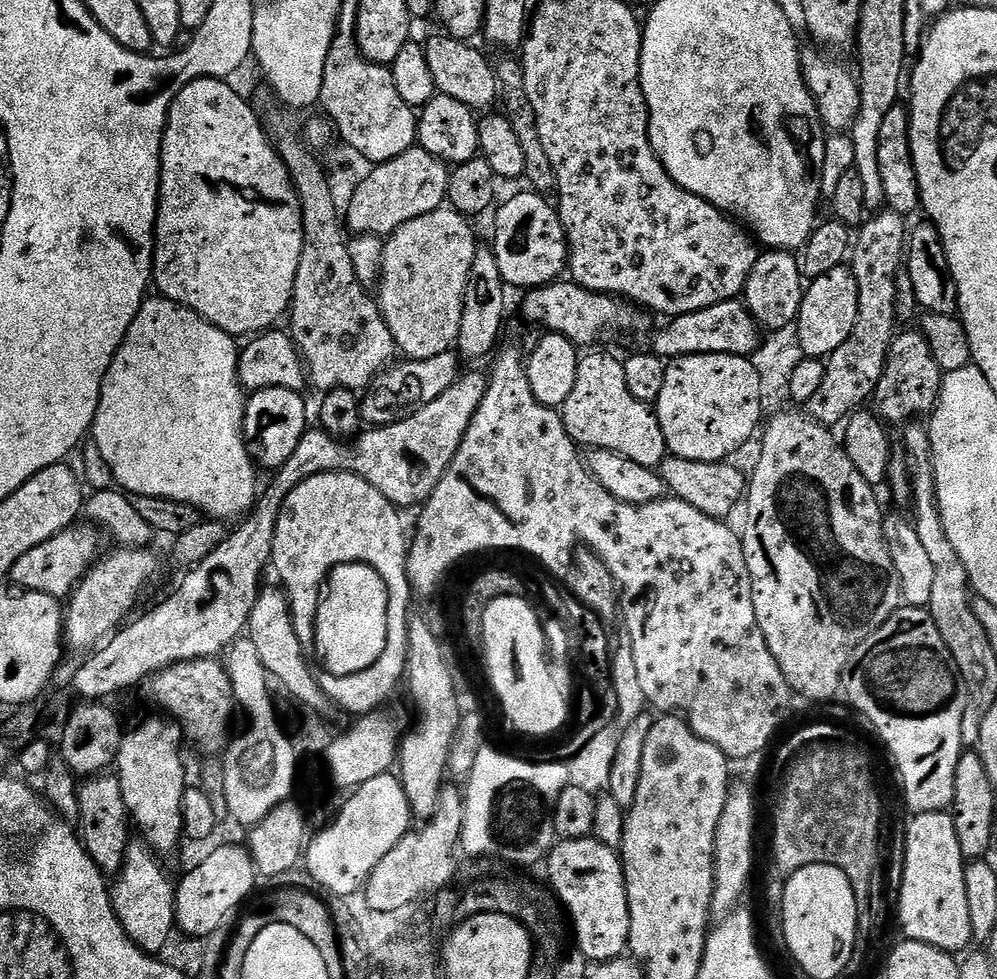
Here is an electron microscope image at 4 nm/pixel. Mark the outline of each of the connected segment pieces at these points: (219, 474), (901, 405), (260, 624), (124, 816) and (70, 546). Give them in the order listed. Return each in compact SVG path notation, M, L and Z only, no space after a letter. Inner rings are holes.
M163 298L145 299L143 306L138 310L138 314L134 318L134 322L130 322L130 330L126 330L126 338L122 342L122 346L118 350L118 354L114 354L114 362L110 362L110 370L106 370L106 378L102 382L102 394L98 402L98 410L94 414L94 422L92 423L92 430L90 433L90 440L96 443L96 452L104 459L106 467L112 471L112 476L117 480L115 483L119 485L125 493L132 493L134 495L150 495L154 498L173 499L174 502L189 503L194 506L205 517L213 520L220 520L225 522L236 522L248 515L252 510L252 505L256 502L258 495L258 484L256 488L256 472L258 473L257 465L254 463L252 456L248 453L248 447L244 441L244 406L246 403L246 390L240 384L240 375L238 374L238 366L240 365L240 348L238 347L237 337L229 334L229 332L222 331L218 326L214 326L206 318L202 318L194 310L190 310L186 306L179 304L177 300L165 300Z
M920 330L903 332L893 339L888 351L888 361L874 393L874 408L881 417L897 416L900 422L912 422L927 417L935 408L940 396L942 371L923 333Z
M263 587L255 600L254 610L248 619L247 637L254 643L263 669L276 681L284 686L285 690L308 709L318 714L325 713L330 701L324 691L318 686L313 669L310 670L308 658L304 655L301 640L297 636L293 625L291 604L287 595L279 588ZM277 588L277 589L276 589ZM308 663L308 664L307 664Z
M101 774L87 777L79 785L78 806L80 807L78 830L82 835L84 849L94 858L94 862L101 872L105 874L119 873L124 866L128 845L134 839L134 833L132 833L134 824L130 819L126 802L122 798L119 775Z
M73 526L62 530L54 534L54 538L42 542L42 546L34 546L30 554L22 554L22 558L18 558L18 562L14 562L12 567L11 583L16 583L13 585L25 592L50 594L57 598L71 596L80 579L96 563L102 552L99 536L101 533L92 526L89 526L90 528L80 527Z

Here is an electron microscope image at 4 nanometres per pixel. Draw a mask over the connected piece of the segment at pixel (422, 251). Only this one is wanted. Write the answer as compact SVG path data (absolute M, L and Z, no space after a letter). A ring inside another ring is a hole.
M445 206L443 208L439 208L438 210L434 210L430 214L422 214L422 218L414 218L410 222L406 222L406 226L402 226L396 232L392 233L391 236L387 237L386 243L384 245L384 261L382 262L382 274L380 275L380 283L378 285L378 293L380 292L380 296L378 295L378 303L380 306L380 312L382 313L382 315L384 315L384 321L386 322L386 326L390 330L390 334L394 338L397 349L399 349L401 353L405 352L403 355L409 360L425 360L426 358L434 358L438 354L446 354L447 352L453 351L453 349L457 347L457 340L459 338L459 326L461 325L462 321L463 295L466 294L467 279L470 278L470 268L474 263L474 256L478 247L478 241L476 241L477 233L474 231L474 228L474 233L472 233L472 228L468 224L471 224L469 217L463 216L462 213L456 211L456 209L451 206Z

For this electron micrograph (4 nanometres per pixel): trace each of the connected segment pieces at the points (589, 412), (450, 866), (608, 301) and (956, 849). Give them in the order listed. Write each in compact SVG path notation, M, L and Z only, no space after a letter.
M600 350L580 356L574 390L570 390L570 398L562 406L562 419L570 438L585 449L614 450L614 454L626 454L626 458L642 466L659 469L669 451L655 411L630 394L623 363L596 351Z
M445 785L440 791L438 796L438 804L435 813L427 821L418 828L411 829L406 835L403 836L402 841L390 850L386 857L378 862L376 867L372 868L371 875L365 881L365 886L362 890L362 896L366 898L365 907L372 912L376 913L401 913L405 911L406 907L414 903L422 896L435 895L440 892L440 888L444 887L447 883L453 881L454 868L456 863L456 851L459 845L459 838L461 834L461 827L464 825L464 799L463 793L458 789Z
M557 280L547 286L529 289L525 293L522 314L530 324L540 325L547 331L556 332L577 347L590 348L610 334L644 332L653 329L653 317L639 305L624 297L614 297L604 293L587 291L573 280Z
M947 811L942 812L917 812L911 817L908 824L908 837L904 840L904 885L900 888L900 924L904 927L903 935L909 940L926 942L943 952L960 954L967 944L973 943L972 931L970 930L970 910L966 903L966 878L964 877L964 865L966 863L962 854L962 846L958 846L958 830L954 830L954 822Z

